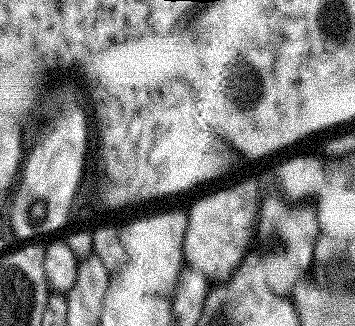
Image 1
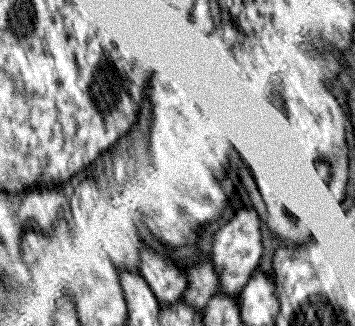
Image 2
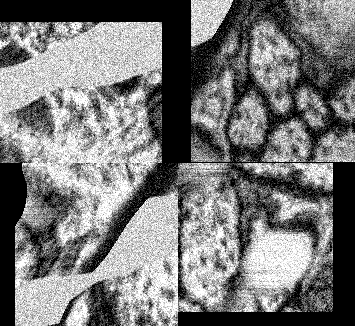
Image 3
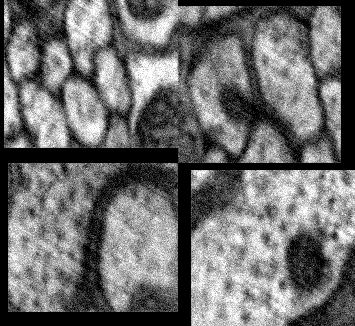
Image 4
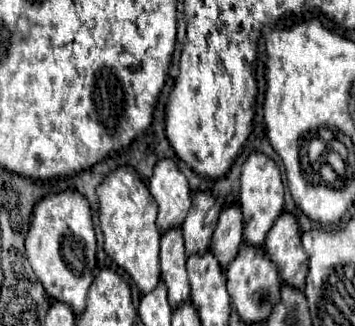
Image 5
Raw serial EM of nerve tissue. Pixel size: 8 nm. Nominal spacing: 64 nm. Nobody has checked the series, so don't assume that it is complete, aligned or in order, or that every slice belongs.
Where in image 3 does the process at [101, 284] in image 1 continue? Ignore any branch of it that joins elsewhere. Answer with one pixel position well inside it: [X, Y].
[291, 139]

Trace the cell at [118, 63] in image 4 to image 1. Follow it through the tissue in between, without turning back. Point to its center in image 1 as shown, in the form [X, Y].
[61, 266]

